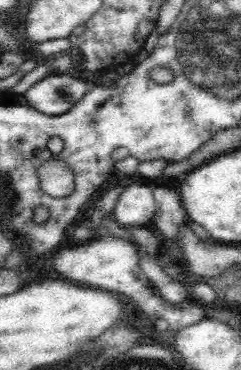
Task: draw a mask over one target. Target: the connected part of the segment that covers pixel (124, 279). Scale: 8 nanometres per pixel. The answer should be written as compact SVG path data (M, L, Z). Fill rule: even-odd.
M113 235L91 239L81 246L61 249L53 256L52 266L57 278L70 280L77 285L99 287L137 302L140 309L153 321L160 318L167 320L171 330L181 330L205 318L205 305L201 305L197 300L190 299L175 305L163 300L158 288L141 271L137 245L133 241Z

